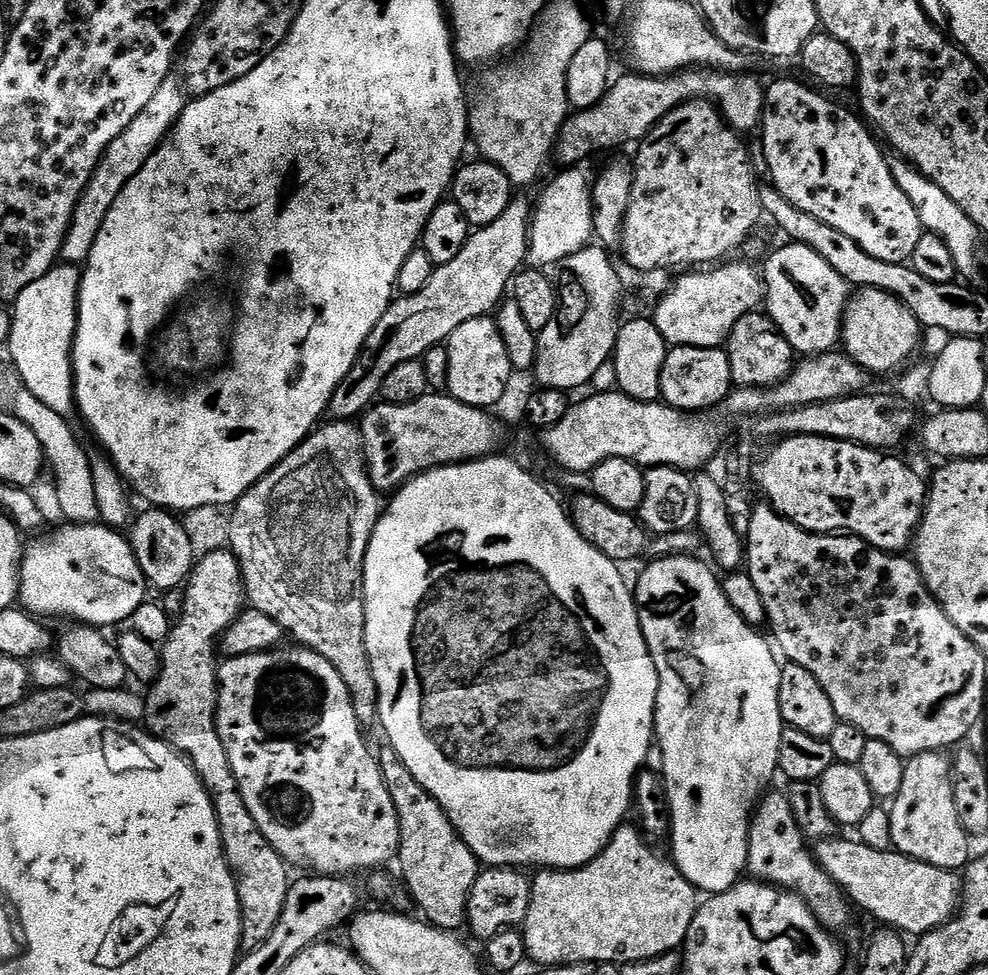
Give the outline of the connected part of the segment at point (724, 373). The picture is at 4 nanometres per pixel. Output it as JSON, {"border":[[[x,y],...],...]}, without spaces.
{"border":[[[672,346],[666,354],[666,362],[662,366],[662,382],[660,395],[663,403],[680,412],[693,414],[712,410],[712,407],[723,405],[729,392],[733,391],[730,374],[730,358],[723,347],[703,348],[702,346]]]}

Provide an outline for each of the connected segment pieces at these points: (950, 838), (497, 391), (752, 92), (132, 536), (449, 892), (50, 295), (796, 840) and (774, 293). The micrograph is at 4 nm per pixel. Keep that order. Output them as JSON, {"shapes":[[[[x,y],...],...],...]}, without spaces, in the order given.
{"shapes":[[[[927,752],[905,763],[902,790],[898,790],[890,804],[890,834],[895,851],[930,866],[956,872],[970,859],[970,837],[962,830],[962,822],[958,822],[958,810],[954,810],[952,760],[946,757],[944,752]]],[[[491,315],[479,316],[470,322],[462,322],[446,341],[450,354],[450,374],[447,391],[456,400],[475,408],[495,409],[495,404],[504,396],[508,379],[514,376],[510,358],[506,358],[506,346],[498,334],[498,326]]],[[[685,70],[670,76],[642,76],[639,74],[627,74],[620,81],[608,89],[608,93],[597,102],[593,108],[586,108],[569,115],[561,127],[561,132],[555,146],[555,159],[560,159],[564,166],[580,166],[587,156],[595,152],[604,152],[607,148],[620,148],[623,144],[635,145],[651,132],[658,121],[666,118],[680,104],[686,104],[689,100],[706,100],[720,109],[720,115],[735,130],[741,134],[747,134],[761,127],[764,115],[765,89],[749,74],[733,74],[731,72],[717,72],[715,70]]],[[[149,507],[147,511],[131,521],[127,529],[129,532],[126,532],[128,545],[132,547],[134,558],[138,560],[144,579],[151,587],[153,584],[164,592],[170,591],[171,588],[179,589],[191,576],[198,555],[191,548],[183,523],[173,513],[153,507]]],[[[385,747],[385,752],[379,753],[378,759],[386,790],[390,792],[390,802],[394,804],[398,816],[400,827],[398,861],[400,860],[400,872],[408,883],[408,892],[412,895],[413,902],[420,907],[419,915],[427,923],[434,928],[441,928],[443,932],[459,933],[461,931],[459,928],[465,927],[470,890],[482,871],[482,865],[470,850],[470,846],[466,846],[466,842],[458,835],[448,815],[440,809],[439,802],[416,781],[410,770],[406,770],[402,758],[398,758],[393,748]]],[[[67,262],[57,263],[46,275],[38,278],[38,282],[30,282],[30,286],[26,286],[22,294],[18,294],[18,298],[10,308],[12,329],[8,331],[6,351],[9,358],[7,359],[26,386],[26,390],[30,390],[30,394],[34,394],[38,402],[50,406],[54,414],[62,414],[65,418],[71,417],[76,412],[76,378],[72,375],[72,343],[76,341],[81,275],[81,269],[77,265]]],[[[769,791],[759,801],[748,825],[747,875],[762,884],[783,888],[807,902],[823,928],[837,930],[848,924],[849,901],[840,888],[825,874],[824,867],[816,861],[813,849],[798,828],[790,802],[783,791]]],[[[788,242],[785,245],[762,267],[766,315],[786,338],[793,353],[804,358],[822,356],[840,344],[840,323],[850,299],[850,285],[805,244]]]]}

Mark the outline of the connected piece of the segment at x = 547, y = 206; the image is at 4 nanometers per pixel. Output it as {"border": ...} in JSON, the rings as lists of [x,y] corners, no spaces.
{"border":[[[578,168],[562,170],[537,198],[529,227],[527,263],[534,268],[558,266],[561,261],[589,247],[593,241],[593,202],[591,181]]]}

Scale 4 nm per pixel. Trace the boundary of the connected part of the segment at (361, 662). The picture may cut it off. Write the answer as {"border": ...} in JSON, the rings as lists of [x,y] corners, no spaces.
{"border":[[[332,420],[319,425],[274,470],[231,509],[227,547],[236,555],[244,579],[244,594],[251,607],[270,614],[297,645],[316,652],[346,682],[356,721],[361,726],[377,723],[378,686],[366,650],[364,609],[364,563],[370,538],[380,520],[382,500],[368,481],[360,447],[360,429],[350,420]]]}

